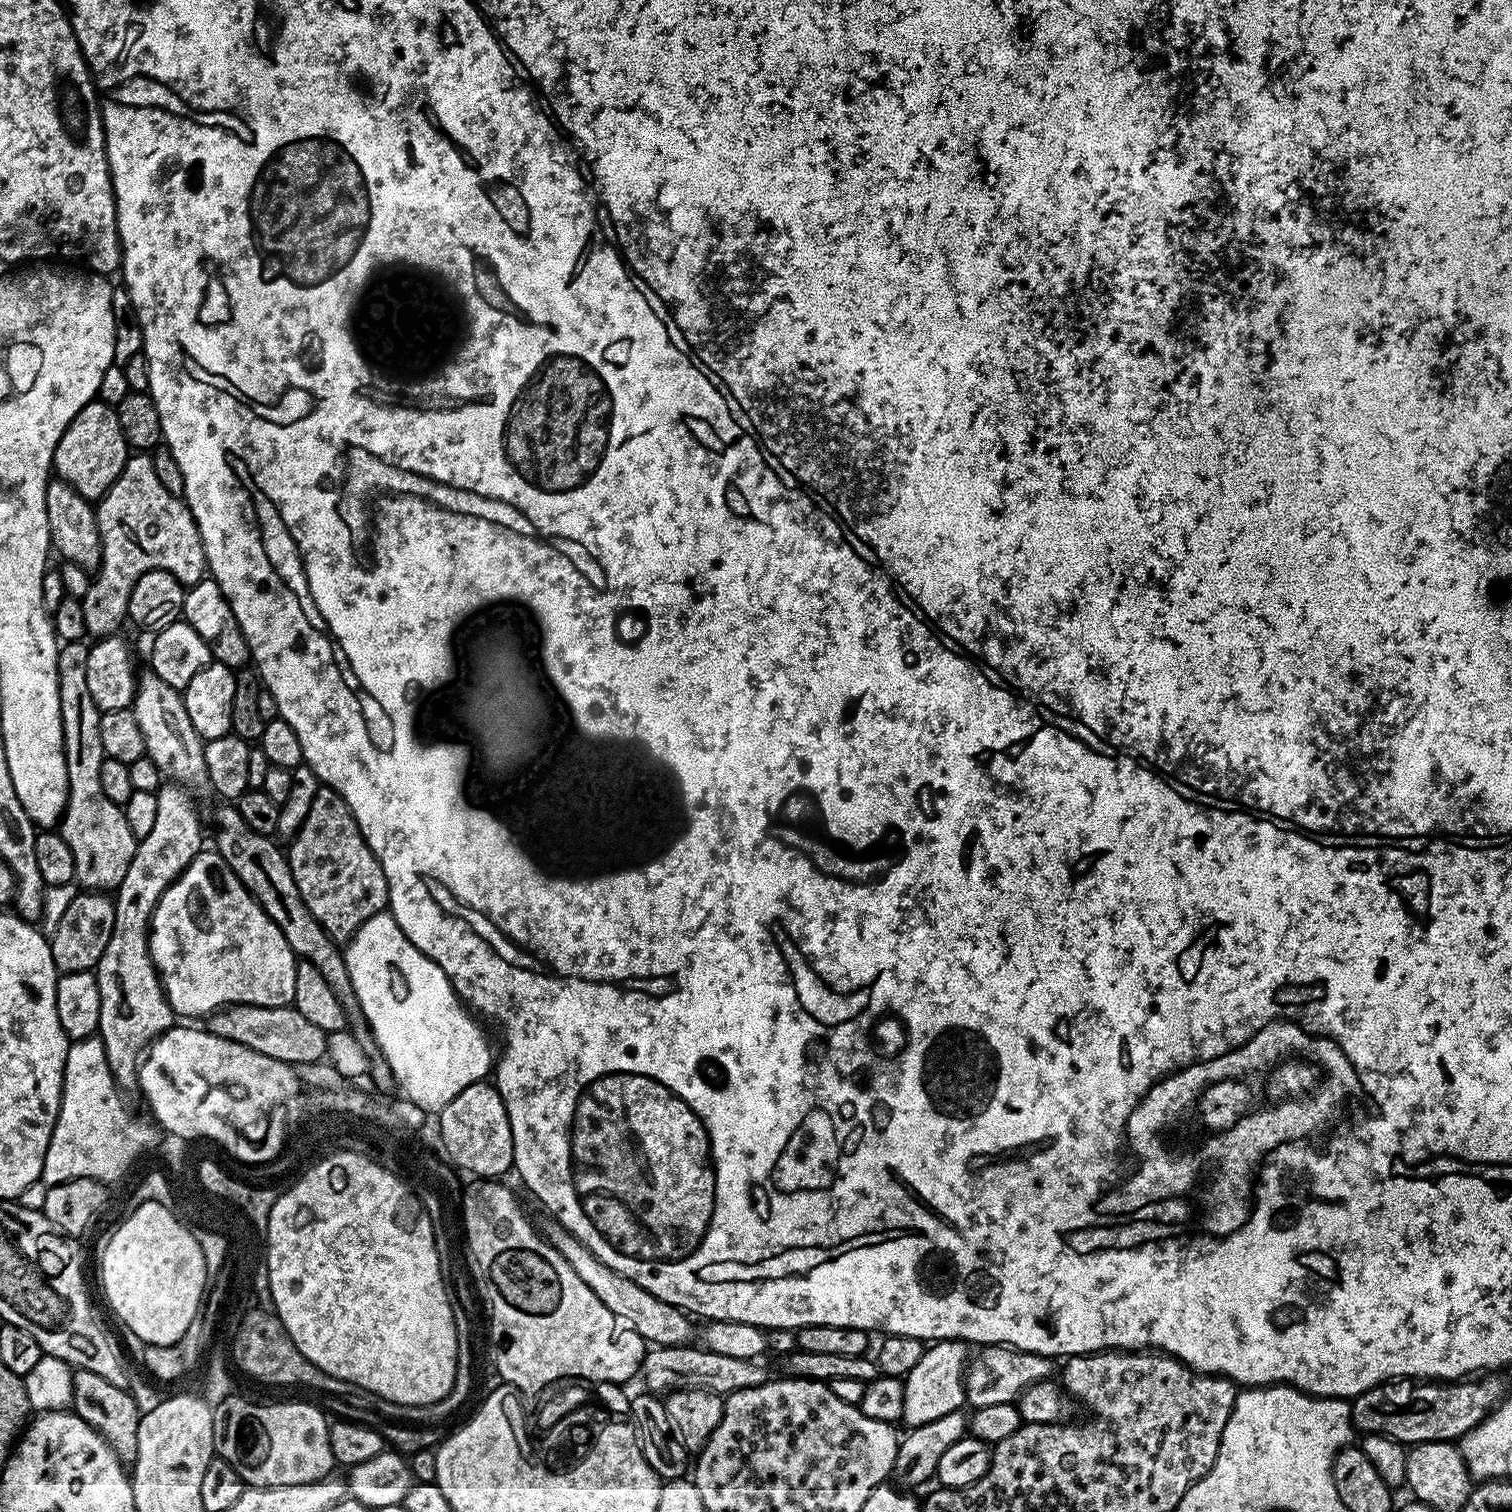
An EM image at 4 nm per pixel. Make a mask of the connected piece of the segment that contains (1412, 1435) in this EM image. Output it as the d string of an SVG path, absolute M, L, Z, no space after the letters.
M1484 1374L1479 1378L1465 1378L1455 1382L1413 1382L1411 1379L1404 1378L1399 1382L1379 1384L1351 1401L1352 1427L1360 1434L1373 1432L1389 1436L1405 1446L1425 1444L1435 1440L1459 1441L1460 1437L1467 1434L1474 1426L1482 1423L1492 1409L1509 1395L1510 1388L1500 1376L1503 1375Z

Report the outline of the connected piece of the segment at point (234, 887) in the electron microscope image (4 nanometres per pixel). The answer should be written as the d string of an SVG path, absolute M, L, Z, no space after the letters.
M201 850L197 856L186 866L186 870L164 891L158 906L152 915L150 931L148 933L148 949L152 955L152 961L156 967L156 973L160 976L160 982L164 985L164 993L170 1002L173 1013L180 1016L201 1016L207 1018L222 1008L228 1008L232 1004L253 1004L254 1006L266 1006L267 1008L287 1008L294 998L294 970L296 969L297 954L286 942L286 934L274 926L274 922L265 914L263 906L242 886L240 879L226 866L224 859L214 850Z

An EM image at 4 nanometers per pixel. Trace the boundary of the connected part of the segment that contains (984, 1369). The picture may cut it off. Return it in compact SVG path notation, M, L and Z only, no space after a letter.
M990 1344L977 1352L980 1353L969 1359L964 1374L964 1395L973 1409L1013 1403L1027 1388L1053 1375L1053 1361L1047 1356L1019 1352L1017 1348L1005 1348L1003 1344Z

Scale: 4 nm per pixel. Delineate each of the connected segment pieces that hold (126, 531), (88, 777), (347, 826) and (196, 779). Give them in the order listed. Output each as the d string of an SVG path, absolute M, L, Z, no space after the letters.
M129 455L122 474L118 474L114 486L110 486L110 490L106 490L106 494L100 497L95 510L102 538L102 562L94 574L90 590L80 598L80 601L87 628L86 634L97 640L117 635L121 631L120 626L127 621L130 593L134 583L143 573L149 572L150 569L161 568L174 574L174 578L178 578L180 584L191 586L205 579L208 563L202 538L198 534L198 526L187 504L181 497L170 494L170 490L166 490L162 482L158 482L158 474L154 474L151 455Z
M69 640L61 643L58 654L58 698L68 775L68 801L58 831L74 854L75 883L87 891L108 894L126 878L138 841L126 823L123 807L106 798L99 780L105 755L102 734L98 734L101 710L86 687L88 650L84 640Z
M321 786L318 790L306 822L302 822L287 845L286 855L302 902L306 902L310 914L318 918L330 939L351 940L368 918L388 908L388 883L382 862L378 862L366 838L362 838L350 806L334 789Z
M144 670L136 681L136 697L132 699L131 710L134 718L138 718L138 730L142 730L144 751L154 766L158 766L160 773L189 790L207 789L205 741L200 739L194 726L190 726L190 714L186 714L183 695L177 689L166 686L158 674Z

